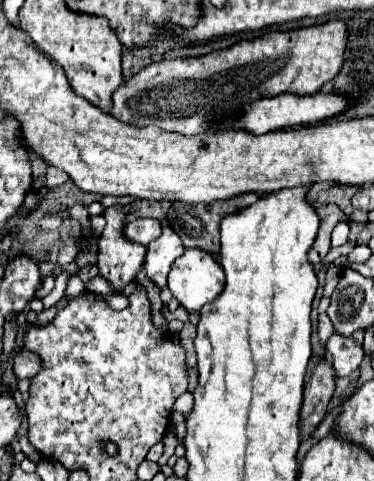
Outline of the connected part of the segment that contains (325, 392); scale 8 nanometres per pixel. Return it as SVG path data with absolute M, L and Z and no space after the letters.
M326 359L318 361L310 381L304 385L304 403L300 409L300 435L310 437L328 413L334 395L336 375Z

